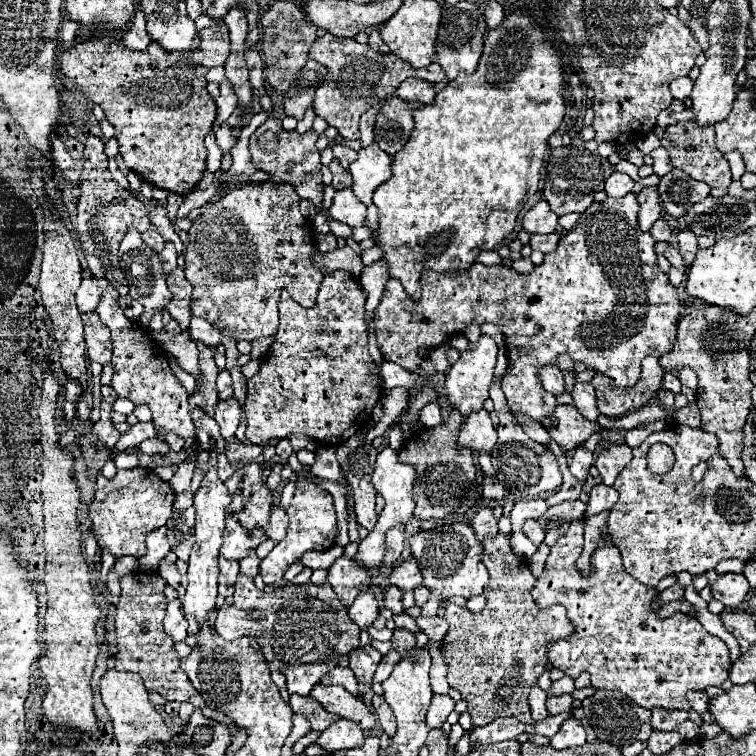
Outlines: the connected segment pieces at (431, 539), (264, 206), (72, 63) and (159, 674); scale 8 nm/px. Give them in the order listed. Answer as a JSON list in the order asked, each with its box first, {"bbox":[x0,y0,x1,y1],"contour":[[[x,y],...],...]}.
[{"bbox":[410,523,488,617],"contour":[[[468,523],[438,525],[432,531],[416,533],[410,539],[410,549],[422,571],[422,585],[430,591],[430,601],[422,607],[424,617],[432,617],[446,597],[460,595],[464,599],[470,599],[484,593],[484,585],[488,583],[488,571],[482,563],[482,543],[476,541],[474,531]]]},{"bbox":[184,179,324,341],"contour":[[[266,179],[258,185],[240,185],[232,189],[196,217],[188,231],[190,245],[184,251],[184,273],[194,287],[190,303],[192,315],[206,319],[210,325],[220,329],[220,333],[230,335],[236,341],[252,341],[258,337],[274,335],[280,289],[288,289],[292,299],[302,307],[314,307],[324,273],[318,271],[310,261],[310,243],[314,241],[314,233],[308,221],[302,217],[298,203],[300,197],[288,183],[276,185],[274,181]]]},{"bbox":[60,23,230,195],"contour":[[[224,23],[206,27],[198,35],[200,47],[194,51],[166,53],[154,41],[146,51],[130,51],[120,41],[114,41],[104,29],[96,29],[92,33],[92,41],[84,41],[68,49],[60,61],[66,77],[76,81],[86,97],[98,103],[104,109],[106,119],[114,125],[126,167],[138,173],[146,183],[178,195],[188,195],[206,171],[208,151],[204,147],[204,137],[210,133],[216,119],[216,103],[206,91],[206,73],[208,69],[222,65],[230,53],[230,39]]]},{"bbox":[116,573,238,735],"contour":[[[138,573],[120,579],[122,595],[116,605],[116,669],[118,671],[134,671],[140,673],[148,691],[158,691],[168,701],[188,701],[194,707],[202,709],[202,713],[210,719],[216,719],[226,725],[230,735],[238,733],[238,727],[220,711],[212,711],[200,693],[192,687],[188,675],[184,675],[180,667],[180,659],[174,651],[174,641],[164,633],[163,619],[166,613],[166,597],[164,597],[166,581],[158,573]]]}]

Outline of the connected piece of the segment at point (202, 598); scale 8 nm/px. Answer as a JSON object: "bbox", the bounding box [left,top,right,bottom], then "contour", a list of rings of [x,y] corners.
{"bbox":[182,453,230,625],"contour":[[[210,453],[206,475],[202,479],[200,489],[194,495],[194,507],[196,507],[196,543],[190,551],[188,559],[188,587],[182,597],[182,609],[186,615],[194,617],[198,625],[208,621],[210,613],[216,609],[216,597],[218,597],[218,551],[222,547],[222,529],[224,529],[224,509],[230,503],[230,493],[226,485],[218,479],[218,467],[216,467],[216,453]]]}

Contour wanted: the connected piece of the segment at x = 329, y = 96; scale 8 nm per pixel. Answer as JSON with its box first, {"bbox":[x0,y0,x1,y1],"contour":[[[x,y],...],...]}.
{"bbox":[310,33,444,139],"contour":[[[330,33],[318,37],[314,45],[310,47],[310,57],[318,63],[328,67],[330,81],[324,81],[314,97],[314,111],[318,117],[326,119],[328,125],[336,127],[338,133],[344,139],[358,139],[358,119],[364,111],[368,111],[372,105],[380,103],[382,99],[388,99],[394,95],[394,89],[408,77],[426,79],[430,83],[442,81],[444,69],[438,63],[430,63],[424,69],[414,69],[410,63],[398,59],[396,55],[380,55],[378,51],[370,49],[368,45],[360,45],[356,39],[340,39]]]}

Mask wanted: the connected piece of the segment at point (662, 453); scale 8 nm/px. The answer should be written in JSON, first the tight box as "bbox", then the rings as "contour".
{"bbox":[648,443,674,473],"contour":[[[656,443],[648,451],[648,469],[652,473],[668,473],[674,467],[674,451],[664,443]]]}

